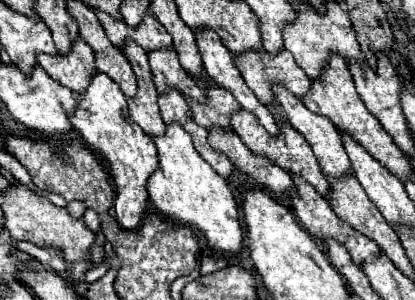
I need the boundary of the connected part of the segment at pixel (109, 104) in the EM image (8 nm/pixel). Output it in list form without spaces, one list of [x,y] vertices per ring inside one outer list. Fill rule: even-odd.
[[[98,72],[92,78],[88,90],[78,96],[78,108],[70,116],[70,122],[80,132],[82,140],[108,162],[110,174],[116,184],[114,208],[116,208],[116,218],[120,226],[124,226],[126,230],[138,228],[140,218],[144,218],[148,212],[146,184],[148,184],[148,178],[158,168],[158,152],[152,138],[148,138],[140,130],[140,126],[130,120],[128,102],[120,86],[114,80],[110,80],[106,74]]]

